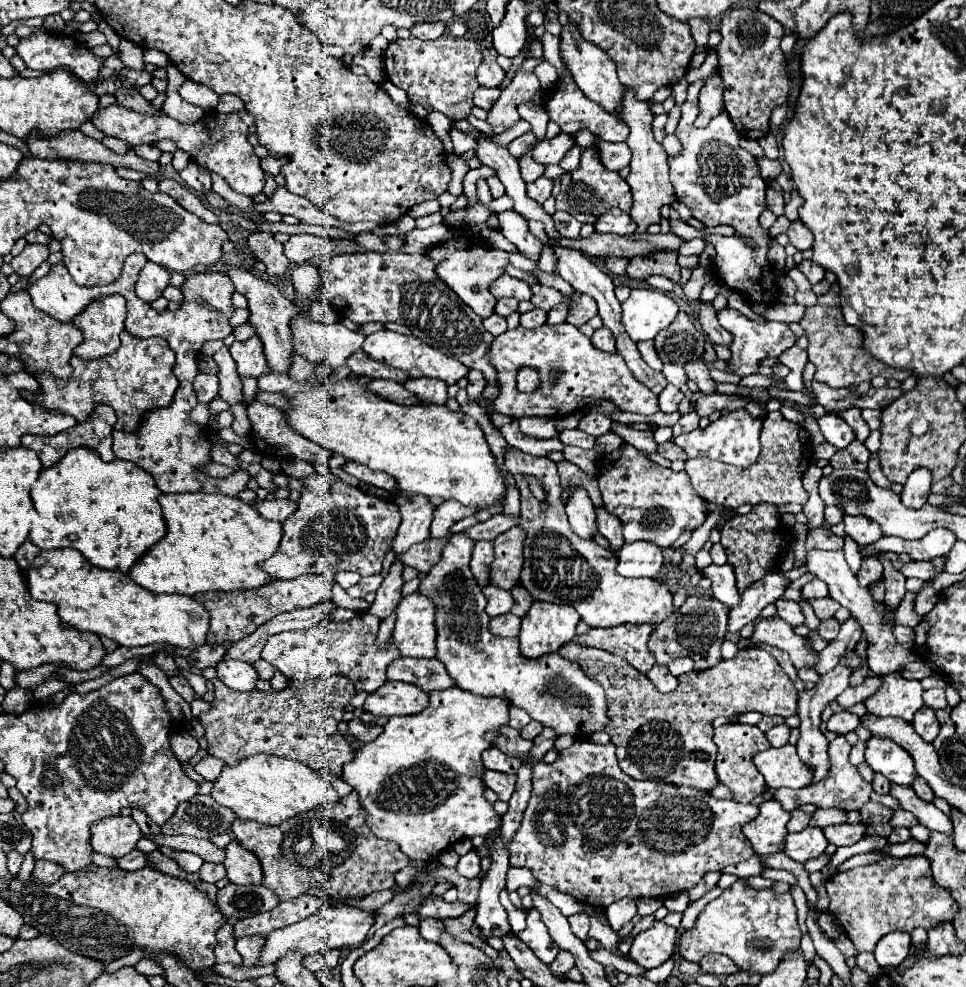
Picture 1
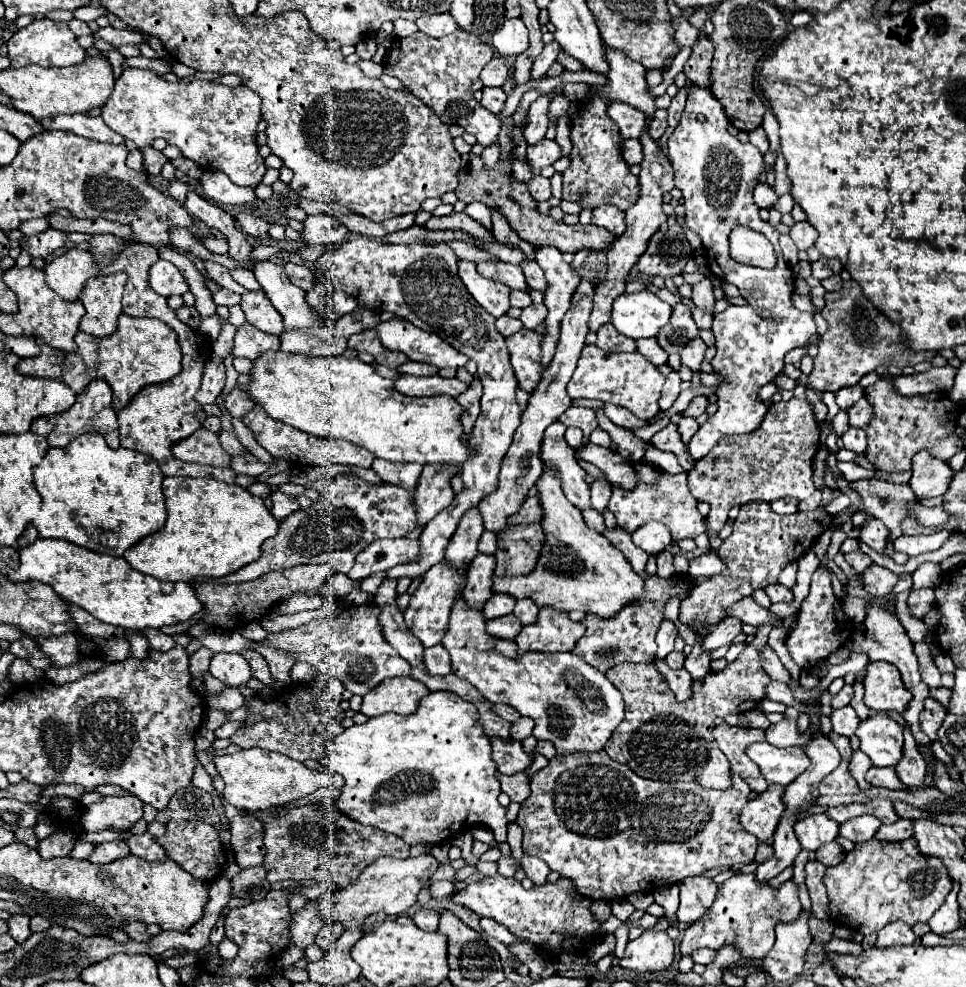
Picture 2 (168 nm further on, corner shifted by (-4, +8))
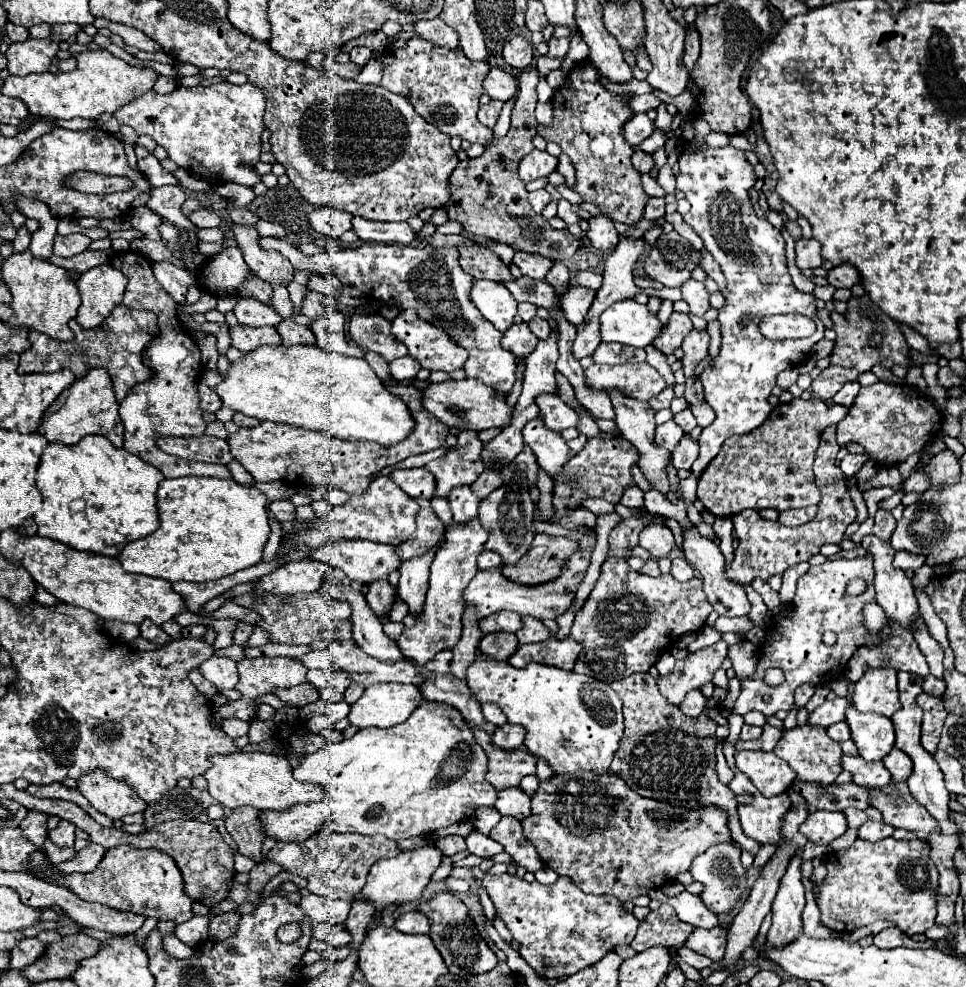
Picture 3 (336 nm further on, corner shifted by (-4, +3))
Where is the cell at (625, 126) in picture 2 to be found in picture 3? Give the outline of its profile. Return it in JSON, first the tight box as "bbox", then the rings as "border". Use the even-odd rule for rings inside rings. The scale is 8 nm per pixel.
{"bbox":[623,114,655,146],"border":[[[635,114],[623,126],[623,134],[631,142],[631,146],[639,146],[645,138],[649,138],[649,134],[653,134],[653,130],[655,130],[655,124],[647,118],[647,114]]]}

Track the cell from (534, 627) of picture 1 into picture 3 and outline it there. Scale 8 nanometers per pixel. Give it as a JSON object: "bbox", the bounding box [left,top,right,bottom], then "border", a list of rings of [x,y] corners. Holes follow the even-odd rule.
{"bbox":[507,638,583,670],"border":[[[549,638],[541,644],[519,646],[519,650],[507,662],[513,668],[523,668],[529,662],[541,662],[541,664],[563,668],[563,670],[573,670],[573,664],[575,664],[581,648],[583,646],[579,646],[573,638],[567,638],[567,640]]]}

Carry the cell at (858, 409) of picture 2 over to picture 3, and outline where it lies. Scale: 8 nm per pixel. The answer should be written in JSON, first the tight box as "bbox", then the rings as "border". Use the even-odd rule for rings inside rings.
{"bbox":[697,398,849,516],"border":[[[793,398],[789,404],[775,406],[759,428],[755,428],[749,434],[731,436],[725,440],[721,452],[713,458],[713,462],[707,466],[707,470],[699,478],[697,498],[715,516],[735,516],[747,508],[751,510],[773,508],[783,512],[791,508],[805,508],[805,506],[819,504],[821,494],[815,486],[815,476],[813,476],[815,452],[811,452],[811,442],[819,442],[819,434],[829,424],[841,422],[847,416],[847,410],[849,410],[847,406],[839,406],[839,404],[833,404],[827,408],[827,404],[819,398],[809,398],[809,400]]]}

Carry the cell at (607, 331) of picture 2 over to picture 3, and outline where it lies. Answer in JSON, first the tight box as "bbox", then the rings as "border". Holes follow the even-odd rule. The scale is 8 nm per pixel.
{"bbox":[593,344,645,364],"border":[[[599,344],[593,354],[593,360],[599,364],[623,364],[623,362],[645,362],[645,350],[629,348],[621,344]]]}

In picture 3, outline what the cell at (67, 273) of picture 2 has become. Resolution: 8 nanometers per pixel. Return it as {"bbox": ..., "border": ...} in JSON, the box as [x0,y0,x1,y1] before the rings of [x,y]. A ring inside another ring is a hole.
{"bbox":[111,252,231,478],"border":[[[119,252],[111,260],[127,276],[127,290],[123,294],[123,304],[137,310],[151,310],[157,314],[159,334],[145,346],[143,350],[143,364],[151,368],[153,376],[129,390],[125,400],[121,402],[119,414],[125,424],[125,444],[123,448],[145,462],[153,464],[157,470],[163,472],[165,478],[181,478],[181,476],[215,476],[215,478],[231,478],[227,466],[217,464],[201,464],[193,460],[183,460],[161,452],[155,444],[157,436],[201,436],[205,430],[203,410],[199,408],[199,394],[197,386],[203,371],[201,353],[197,344],[193,342],[191,334],[181,326],[175,314],[175,302],[169,298],[165,288],[153,278],[151,262],[137,252]]]}

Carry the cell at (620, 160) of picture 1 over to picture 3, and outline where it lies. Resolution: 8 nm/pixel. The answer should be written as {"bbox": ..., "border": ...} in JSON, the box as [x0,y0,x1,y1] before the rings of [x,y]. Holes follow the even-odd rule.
{"bbox":[633,150,655,174],"border":[[[637,150],[637,152],[633,154],[633,166],[635,166],[641,174],[647,174],[647,172],[651,172],[651,170],[655,168],[655,162],[653,162],[653,158],[651,158],[649,154]]]}

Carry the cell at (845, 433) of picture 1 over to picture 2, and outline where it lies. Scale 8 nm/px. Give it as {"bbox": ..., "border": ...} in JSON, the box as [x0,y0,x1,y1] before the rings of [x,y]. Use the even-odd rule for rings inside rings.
{"bbox":[841,425,867,455],"border":[[[853,425],[847,427],[847,431],[841,435],[841,441],[843,441],[845,449],[851,449],[851,451],[855,451],[855,453],[859,453],[859,455],[865,453],[865,449],[867,449],[865,431],[859,429],[859,427],[853,427]]]}

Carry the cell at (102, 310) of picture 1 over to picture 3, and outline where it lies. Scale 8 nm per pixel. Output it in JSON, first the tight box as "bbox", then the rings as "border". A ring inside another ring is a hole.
{"bbox":[75,264,127,328],"border":[[[101,264],[81,274],[77,286],[81,292],[81,306],[75,320],[83,328],[93,328],[123,300],[127,278],[111,264]]]}

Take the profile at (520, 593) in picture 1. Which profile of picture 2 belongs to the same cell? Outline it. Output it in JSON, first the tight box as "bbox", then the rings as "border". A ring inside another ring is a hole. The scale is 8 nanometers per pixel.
{"bbox":[515,599,539,625],"border":[[[521,599],[517,601],[515,605],[515,617],[523,623],[523,625],[529,625],[537,619],[537,613],[539,613],[539,607],[535,605],[535,601],[529,601],[529,599]]]}

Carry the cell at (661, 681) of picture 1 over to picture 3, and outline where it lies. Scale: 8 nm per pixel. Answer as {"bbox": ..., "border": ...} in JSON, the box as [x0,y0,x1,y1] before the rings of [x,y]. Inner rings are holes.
{"bbox":[681,692,705,716],"border":[[[689,692],[687,694],[687,698],[683,700],[683,706],[681,706],[681,712],[685,714],[685,716],[699,716],[701,712],[703,712],[703,708],[705,708],[705,696],[701,694],[701,692]]]}

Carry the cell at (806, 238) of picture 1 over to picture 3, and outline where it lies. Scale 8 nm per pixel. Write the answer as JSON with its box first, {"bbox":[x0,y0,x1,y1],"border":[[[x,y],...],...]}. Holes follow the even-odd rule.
{"bbox":[795,238,823,270],"border":[[[801,238],[801,240],[797,240],[795,250],[797,250],[797,266],[801,270],[805,270],[805,268],[819,268],[823,264],[821,244],[815,238],[811,238],[811,240]]]}

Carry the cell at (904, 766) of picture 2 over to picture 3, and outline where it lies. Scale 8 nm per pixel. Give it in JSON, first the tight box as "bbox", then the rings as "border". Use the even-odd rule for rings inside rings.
{"bbox":[881,748,913,780],"border":[[[893,748],[881,762],[891,772],[893,780],[907,780],[909,772],[913,770],[913,762],[909,760],[909,756],[901,754],[901,750],[897,750],[897,748]]]}

